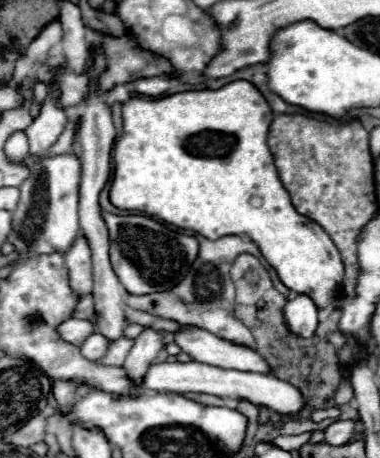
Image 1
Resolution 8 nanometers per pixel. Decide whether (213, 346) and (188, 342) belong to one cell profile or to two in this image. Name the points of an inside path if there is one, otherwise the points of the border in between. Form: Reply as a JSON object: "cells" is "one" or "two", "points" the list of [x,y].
{"cells":"one","points":[[200,346]]}

